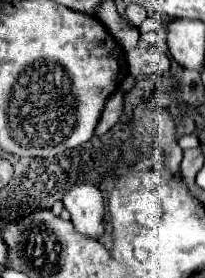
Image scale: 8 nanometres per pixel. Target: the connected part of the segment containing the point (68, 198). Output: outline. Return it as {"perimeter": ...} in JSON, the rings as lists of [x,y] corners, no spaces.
{"perimeter":[[[73,185],[65,191],[63,205],[71,213],[71,221],[79,233],[91,239],[103,233],[103,197],[95,185]]]}

